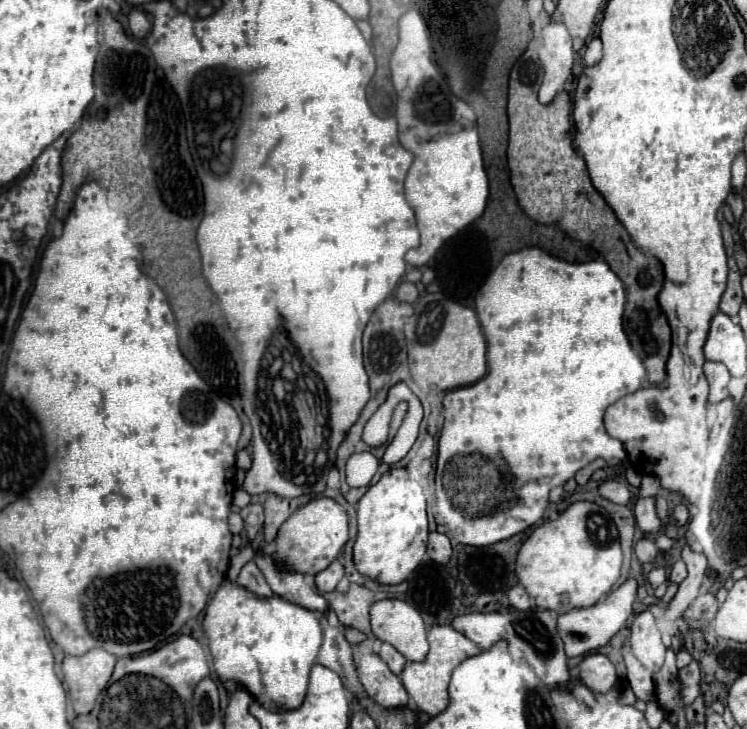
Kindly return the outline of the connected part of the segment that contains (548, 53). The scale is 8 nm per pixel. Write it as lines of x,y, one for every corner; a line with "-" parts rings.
549,23
541,31
541,45
537,53
545,71
539,89
539,103
547,105
564,89
571,75
575,53
571,47
571,35
567,27
561,23

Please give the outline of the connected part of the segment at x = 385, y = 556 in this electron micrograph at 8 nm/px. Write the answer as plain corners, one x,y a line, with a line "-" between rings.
389,469
357,503
357,539
353,563
357,571
379,585
397,585
415,571
425,557
427,545
425,495
405,469

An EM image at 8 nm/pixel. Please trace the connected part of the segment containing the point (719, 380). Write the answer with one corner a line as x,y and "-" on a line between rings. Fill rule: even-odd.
705,361
705,367
703,367
705,375
707,375
707,381
709,381
709,387
711,387
711,393
709,393
709,401
711,403
719,403
723,401
725,397
729,397
729,391
727,391
727,383
731,379
727,367
723,363
713,363
713,361

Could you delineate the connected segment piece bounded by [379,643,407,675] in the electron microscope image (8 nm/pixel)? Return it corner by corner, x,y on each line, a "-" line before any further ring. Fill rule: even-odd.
383,643
379,657
389,665
389,669
391,669
395,675
399,675
399,673
405,669
405,665
407,665
407,659
405,659
395,647
391,647
389,643

